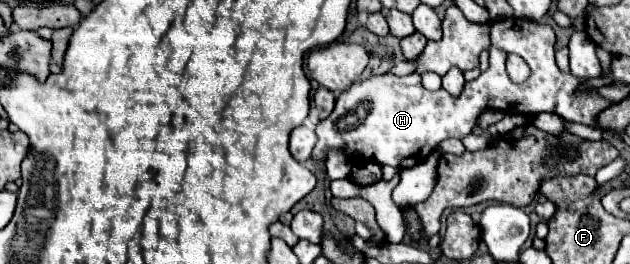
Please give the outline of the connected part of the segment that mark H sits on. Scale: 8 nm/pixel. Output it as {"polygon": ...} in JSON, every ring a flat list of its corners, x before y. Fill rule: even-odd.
{"polygon":[[501,18,491,24,491,62,485,72,473,82,465,82,465,88,459,98,451,98,443,88,437,92,429,92,421,86,421,76,419,74,409,74,409,76,393,76,393,74,381,74,381,76,371,76,367,80,351,84,349,90,345,90,335,104,335,110,331,112,329,118,321,120,315,128,317,132,317,144,313,148,311,160,313,162,323,162,327,158,327,152,337,148,343,150,349,158,361,158,361,160,375,160,379,164,389,164,395,168,409,168,417,164,417,160,425,160,429,152,433,152,443,140,447,138,465,138,471,134,479,114,487,108,511,112,513,106,517,104,517,112,523,116,529,114,539,114,539,112,555,112,561,118,569,122,579,122,587,126,595,126,595,118,605,106,609,106,607,100,599,98,595,90,585,90,581,94,575,94,577,86,581,80,577,80,571,74,561,74,557,64,555,64,555,32,549,26,543,26,539,22,531,20,517,20,517,18],[509,52,519,54,529,66,531,66,531,76,523,84,511,82,507,70,505,70,505,58]]}

